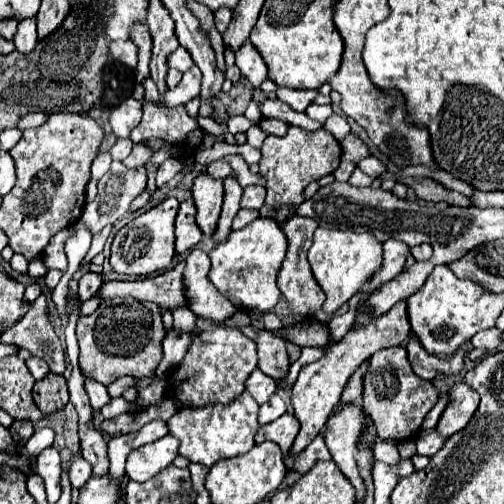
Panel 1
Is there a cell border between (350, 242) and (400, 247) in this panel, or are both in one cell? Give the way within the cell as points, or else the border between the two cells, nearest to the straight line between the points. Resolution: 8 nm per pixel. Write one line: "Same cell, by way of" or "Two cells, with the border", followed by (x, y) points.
Two cells, with the border (358, 293), (358, 290), (380, 269), (382, 263), (382, 243)

